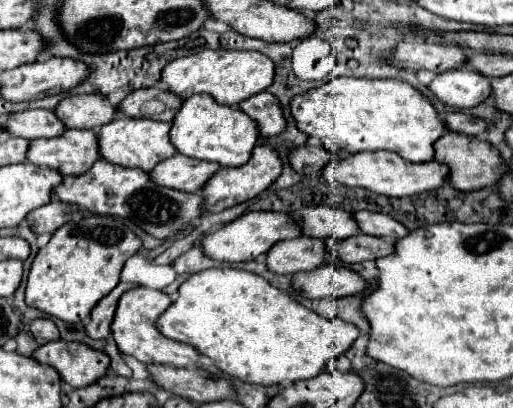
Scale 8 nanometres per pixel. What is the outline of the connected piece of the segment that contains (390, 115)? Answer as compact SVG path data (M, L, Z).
M332 78L324 86L292 100L296 126L312 138L320 138L334 154L356 154L364 150L390 150L408 162L430 162L434 142L448 132L438 110L408 82Z

